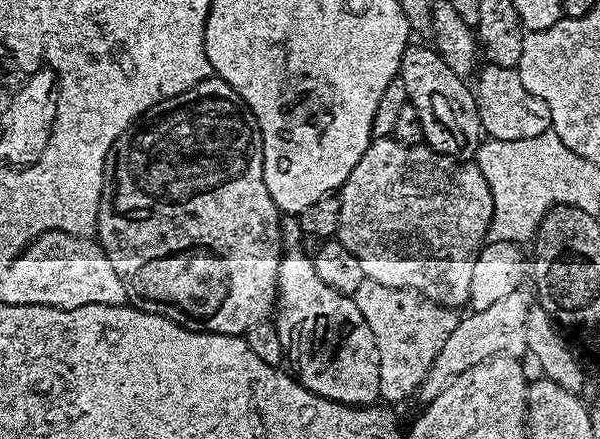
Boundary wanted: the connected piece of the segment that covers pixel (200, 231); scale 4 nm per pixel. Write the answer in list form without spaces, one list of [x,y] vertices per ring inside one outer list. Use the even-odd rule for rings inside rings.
[[[212,76],[203,82],[193,84],[185,92],[172,98],[163,98],[142,118],[133,123],[120,136],[113,147],[113,166],[115,162],[115,182],[108,181],[99,200],[99,215],[95,221],[94,233],[99,246],[109,256],[117,276],[127,289],[130,305],[136,310],[144,310],[176,322],[187,330],[197,330],[208,334],[246,335],[253,324],[264,321],[272,313],[277,302],[279,288],[279,260],[285,253],[283,231],[281,229],[281,211],[276,206],[263,175],[263,148],[252,123],[245,117],[240,99],[235,90],[224,78]]]

